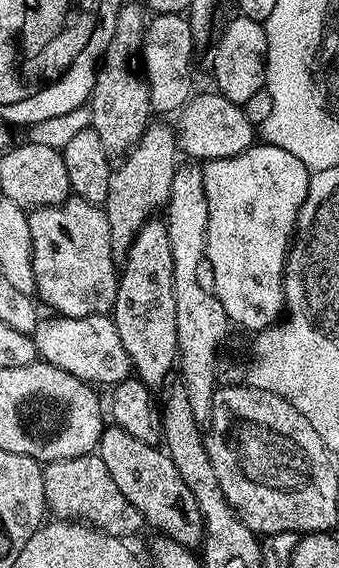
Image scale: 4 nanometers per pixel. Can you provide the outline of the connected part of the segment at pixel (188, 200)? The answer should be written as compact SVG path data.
M182 164L178 172L174 172L174 180L170 188L170 196L166 207L166 221L168 235L170 236L170 253L174 259L174 312L178 324L178 374L181 374L182 385L186 388L186 396L190 396L190 409L194 412L194 420L202 424L212 421L212 394L218 389L216 384L216 371L218 360L216 353L224 342L224 337L230 329L230 321L222 304L207 285L200 283L200 266L205 265L208 249L206 236L208 235L208 205L204 191L204 172L199 165Z

